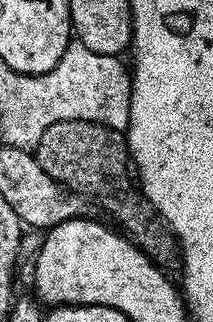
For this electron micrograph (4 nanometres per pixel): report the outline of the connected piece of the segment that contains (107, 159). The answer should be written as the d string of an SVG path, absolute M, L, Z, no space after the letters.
M81 119L58 121L53 123L53 127L45 127L37 147L33 150L33 156L41 171L45 171L45 175L53 178L58 185L73 190L88 202L96 201L105 212L112 213L124 225L122 228L131 240L160 270L182 270L183 248L175 238L175 232L133 184L127 138L120 130Z

